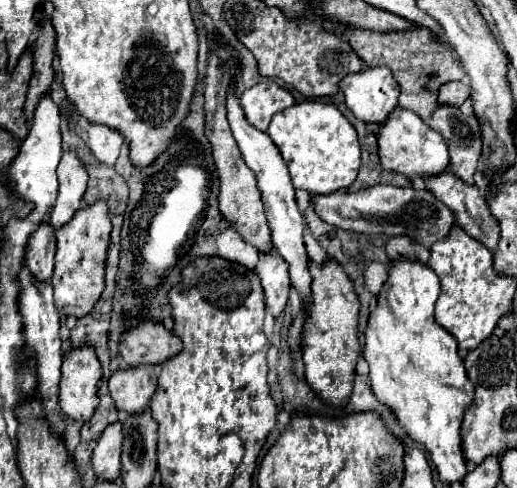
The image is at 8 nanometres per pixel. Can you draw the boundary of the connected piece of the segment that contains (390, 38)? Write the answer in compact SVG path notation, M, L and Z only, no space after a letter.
M411 27L405 31L367 31L367 29L345 29L343 37L351 43L357 55L365 61L365 67L387 65L399 83L399 107L417 113L421 119L429 119L433 105L437 105L437 91L447 81L461 81L465 71L453 57L453 49L433 39L431 31L425 27Z

